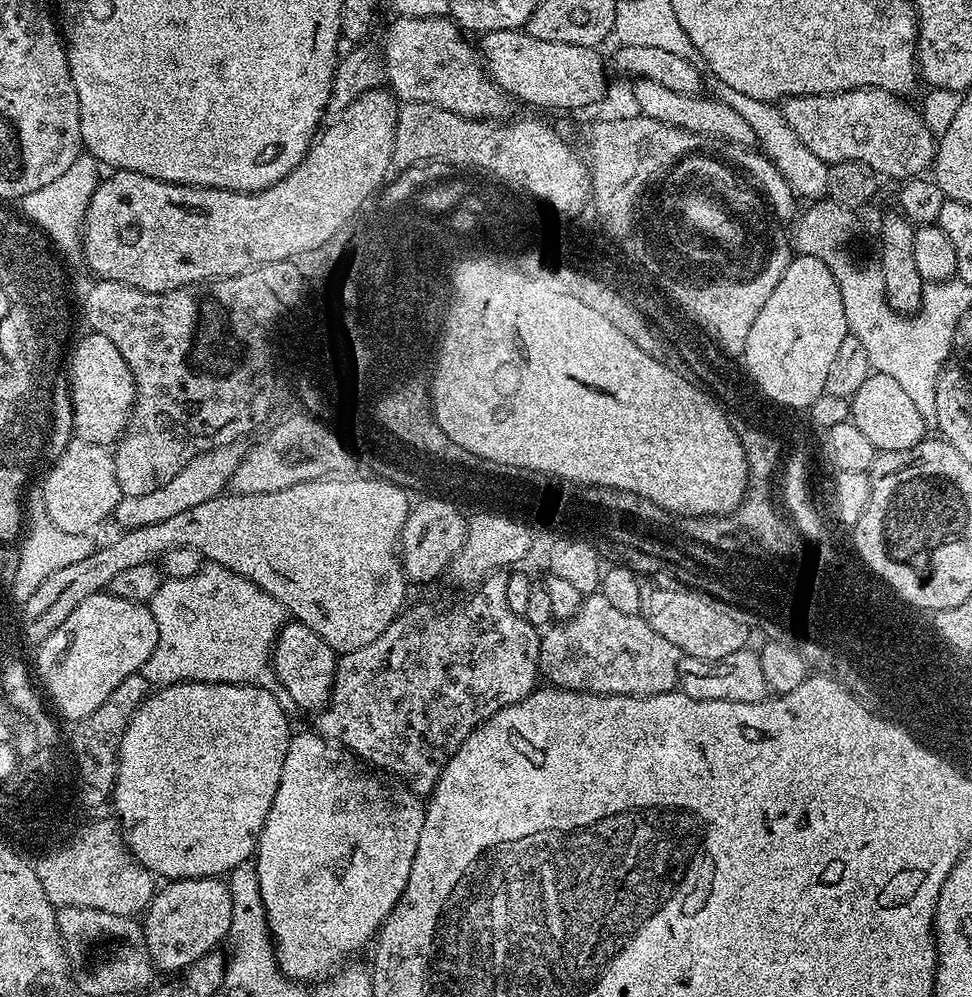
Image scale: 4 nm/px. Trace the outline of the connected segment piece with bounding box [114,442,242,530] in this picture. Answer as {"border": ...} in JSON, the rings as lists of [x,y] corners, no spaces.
{"border":[[[236,442],[221,444],[220,447],[212,448],[209,452],[200,453],[199,456],[188,460],[186,466],[182,466],[182,470],[178,470],[178,474],[174,474],[174,478],[170,478],[170,482],[166,482],[166,486],[154,490],[149,496],[121,496],[114,513],[114,520],[117,520],[121,524],[119,527],[124,530],[154,526],[158,522],[166,522],[166,518],[174,518],[174,514],[182,514],[182,510],[190,510],[190,506],[199,506],[201,502],[210,502],[210,498],[221,495],[229,487],[234,470],[238,470],[238,462],[242,455],[240,446]]]}

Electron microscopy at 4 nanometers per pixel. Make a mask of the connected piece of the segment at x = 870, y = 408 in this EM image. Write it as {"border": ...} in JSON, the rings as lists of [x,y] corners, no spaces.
{"border":[[[873,371],[850,397],[850,419],[880,452],[910,450],[926,436],[922,414],[918,414],[918,409],[906,395],[906,390],[902,390],[902,386],[894,382],[894,378],[878,371]]]}

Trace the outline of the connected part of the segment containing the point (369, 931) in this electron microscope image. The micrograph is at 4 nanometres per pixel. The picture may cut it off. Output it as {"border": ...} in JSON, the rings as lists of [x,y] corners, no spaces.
{"border":[[[309,730],[309,732],[300,732],[297,736],[295,733],[289,739],[286,762],[282,762],[282,778],[278,782],[274,802],[270,802],[270,814],[266,814],[266,822],[260,832],[260,840],[256,844],[254,853],[258,886],[261,887],[261,898],[268,918],[268,926],[271,928],[270,936],[275,943],[276,966],[289,980],[323,981],[325,978],[339,973],[342,965],[353,959],[351,956],[355,952],[360,952],[368,943],[368,947],[373,943],[374,937],[384,924],[384,919],[391,914],[392,907],[398,903],[400,896],[406,890],[406,882],[410,878],[410,866],[414,862],[414,854],[418,850],[418,838],[422,834],[425,807],[425,801],[415,792],[411,792],[399,782],[393,782],[391,779],[369,770],[347,748],[340,747],[334,740],[327,740],[319,732]]]}

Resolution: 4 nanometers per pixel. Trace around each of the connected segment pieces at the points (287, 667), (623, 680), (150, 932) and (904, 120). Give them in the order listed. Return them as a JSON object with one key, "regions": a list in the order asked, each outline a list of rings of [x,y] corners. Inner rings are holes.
{"regions":[[[[292,622],[276,638],[276,646],[272,649],[271,665],[280,677],[280,684],[286,686],[286,694],[294,698],[297,709],[319,710],[332,697],[337,659],[337,653],[333,652],[330,646],[326,646],[326,642],[322,642],[322,638],[318,638],[318,634],[310,630],[310,626]]],[[[598,590],[585,595],[580,601],[579,610],[572,615],[569,620],[562,620],[553,623],[541,635],[540,638],[540,663],[539,671],[542,673],[549,685],[557,688],[569,688],[575,692],[598,692],[602,696],[653,696],[654,694],[662,694],[663,692],[673,691],[680,683],[680,657],[681,653],[678,646],[674,646],[674,642],[662,638],[662,634],[658,634],[658,630],[654,630],[654,626],[650,626],[645,622],[643,616],[635,616],[634,614],[625,614],[622,610],[617,610],[612,603],[607,600]]],[[[211,876],[174,880],[163,886],[143,913],[144,941],[153,969],[179,974],[198,958],[219,949],[223,940],[225,943],[231,924],[231,894],[223,879]]],[[[852,88],[848,92],[833,92],[823,96],[789,96],[783,101],[786,122],[799,140],[829,166],[847,160],[857,160],[870,166],[881,177],[893,176],[896,182],[920,178],[933,167],[936,158],[937,137],[926,124],[921,113],[907,104],[903,95],[881,88]]]]}

